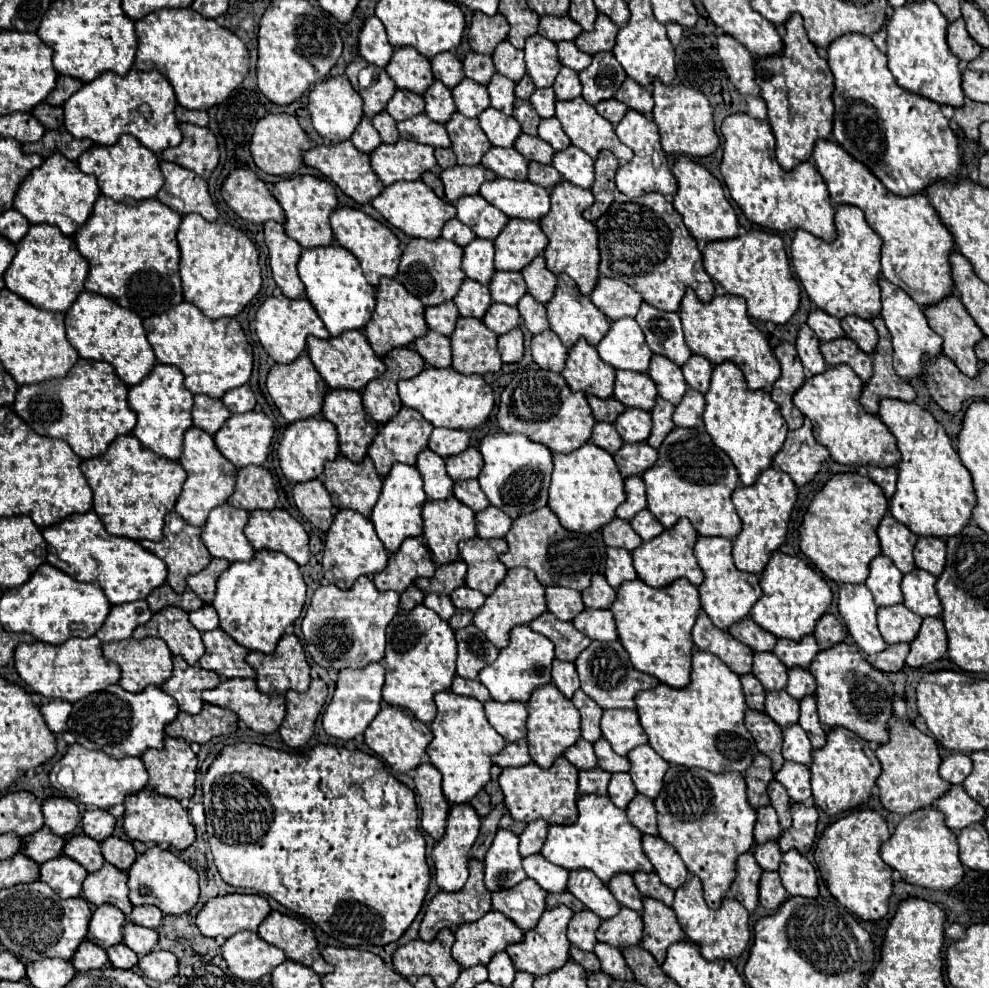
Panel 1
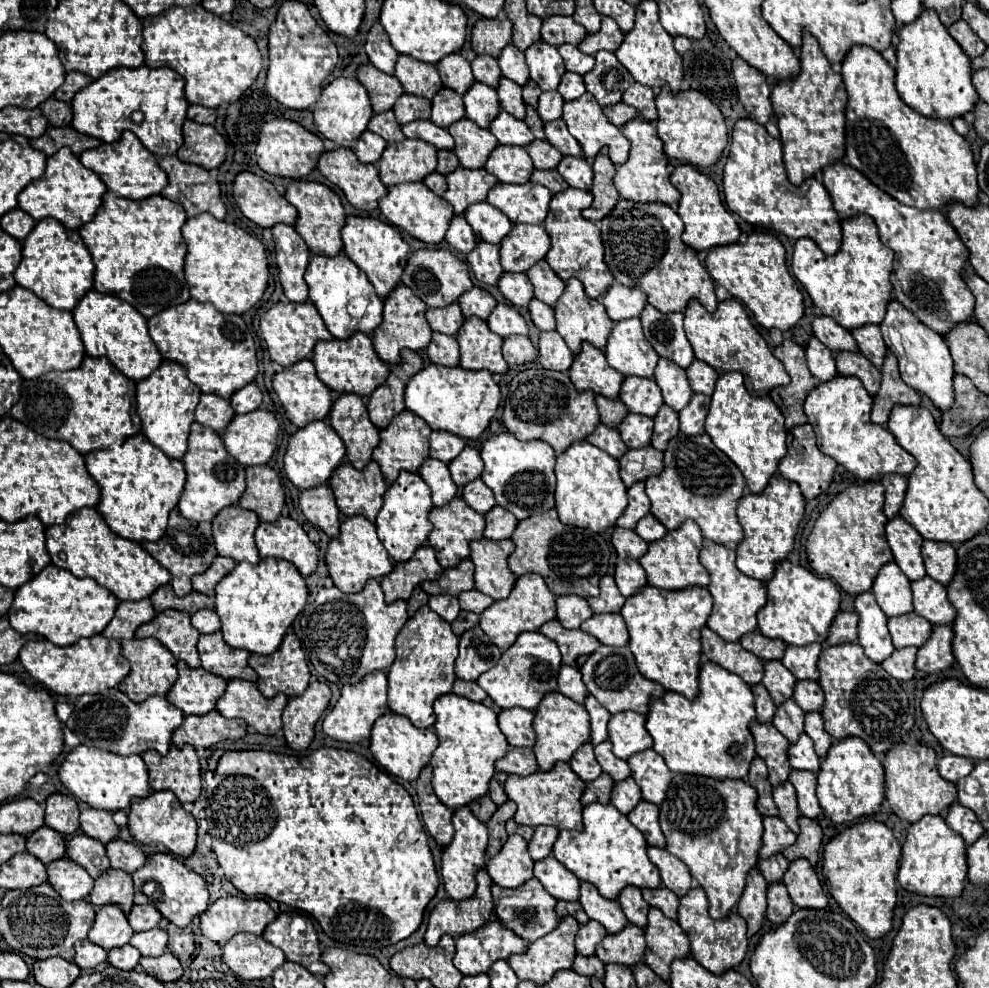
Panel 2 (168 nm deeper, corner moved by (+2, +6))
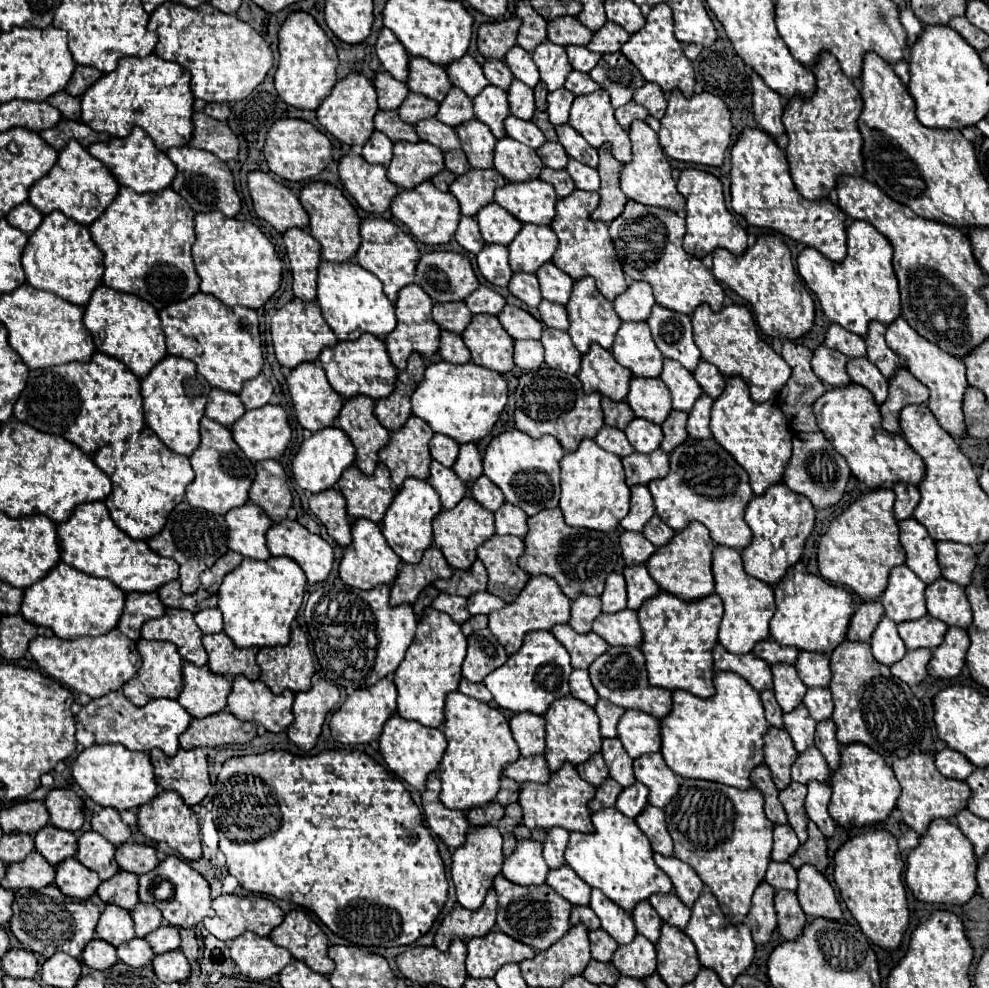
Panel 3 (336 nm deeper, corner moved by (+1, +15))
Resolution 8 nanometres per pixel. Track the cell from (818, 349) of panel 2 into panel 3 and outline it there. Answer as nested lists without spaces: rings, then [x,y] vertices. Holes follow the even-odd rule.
[[[824,345],[818,347],[814,357],[812,357],[814,373],[828,387],[846,387],[852,383],[848,373],[846,373],[846,363],[848,363],[848,357],[844,357],[838,351],[826,349]]]

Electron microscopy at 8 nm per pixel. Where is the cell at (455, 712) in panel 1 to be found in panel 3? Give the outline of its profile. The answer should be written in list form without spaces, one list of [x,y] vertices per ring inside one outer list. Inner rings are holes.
[[[454,691],[446,697],[444,735],[448,741],[448,749],[440,763],[442,803],[450,809],[460,811],[492,803],[496,799],[496,793],[500,791],[500,779],[506,765],[518,761],[520,757],[520,749],[510,733],[504,713],[478,699],[470,699],[460,691]]]

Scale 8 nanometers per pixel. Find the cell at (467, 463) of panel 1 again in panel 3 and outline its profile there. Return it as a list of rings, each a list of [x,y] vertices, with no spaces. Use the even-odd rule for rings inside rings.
[[[474,443],[460,445],[460,455],[452,469],[464,483],[474,483],[482,475],[482,455]]]

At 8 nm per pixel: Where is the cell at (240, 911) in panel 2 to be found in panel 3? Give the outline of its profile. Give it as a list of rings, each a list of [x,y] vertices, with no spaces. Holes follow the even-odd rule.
[[[220,895],[212,901],[212,909],[216,911],[214,917],[208,917],[204,921],[204,927],[220,941],[232,941],[236,937],[240,937],[246,931],[254,931],[260,937],[268,937],[272,933],[272,929],[276,929],[282,921],[284,921],[284,911],[270,899],[260,897],[260,895]]]

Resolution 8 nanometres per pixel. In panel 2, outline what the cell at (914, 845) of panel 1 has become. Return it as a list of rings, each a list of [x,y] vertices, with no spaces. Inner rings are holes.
[[[927,814],[919,822],[911,824],[901,844],[901,862],[897,880],[901,888],[925,896],[959,896],[967,878],[965,840],[953,832],[941,816]]]

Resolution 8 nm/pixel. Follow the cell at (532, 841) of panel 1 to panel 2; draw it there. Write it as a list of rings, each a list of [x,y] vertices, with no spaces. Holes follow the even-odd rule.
[[[537,826],[533,838],[529,840],[529,854],[533,860],[541,860],[551,856],[551,846],[557,838],[559,830],[555,826]]]

